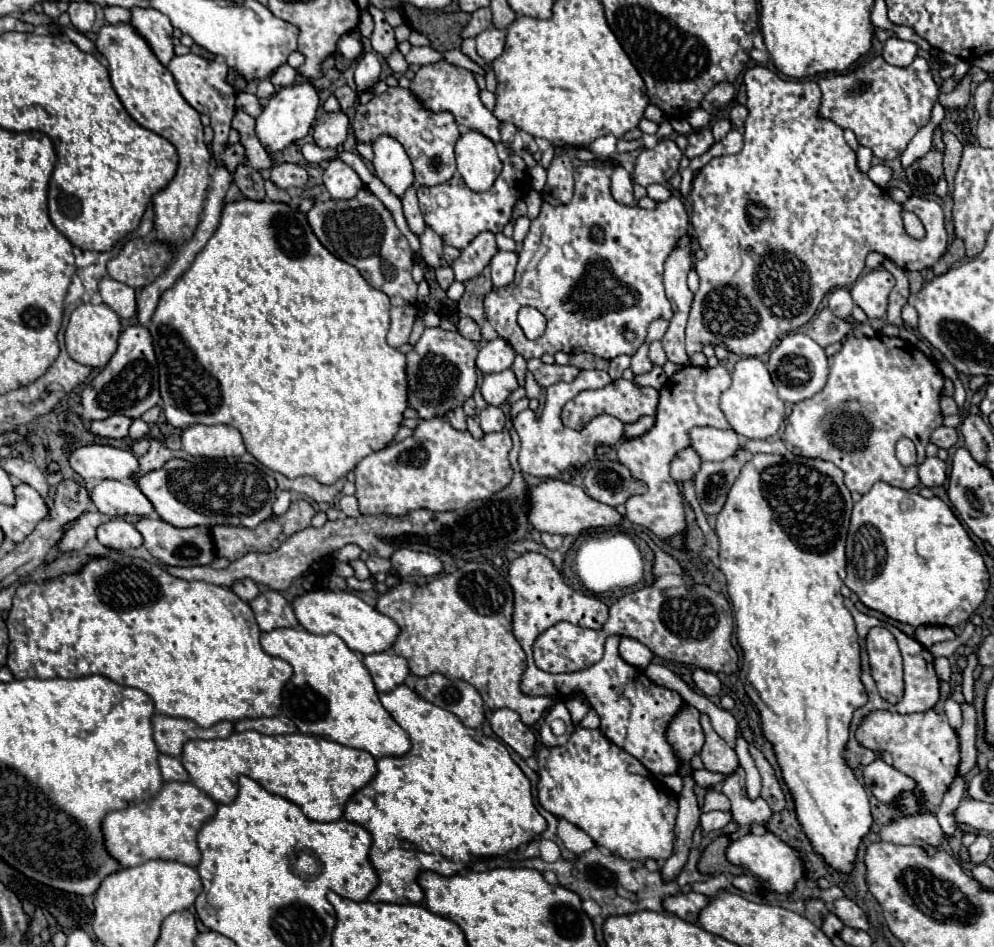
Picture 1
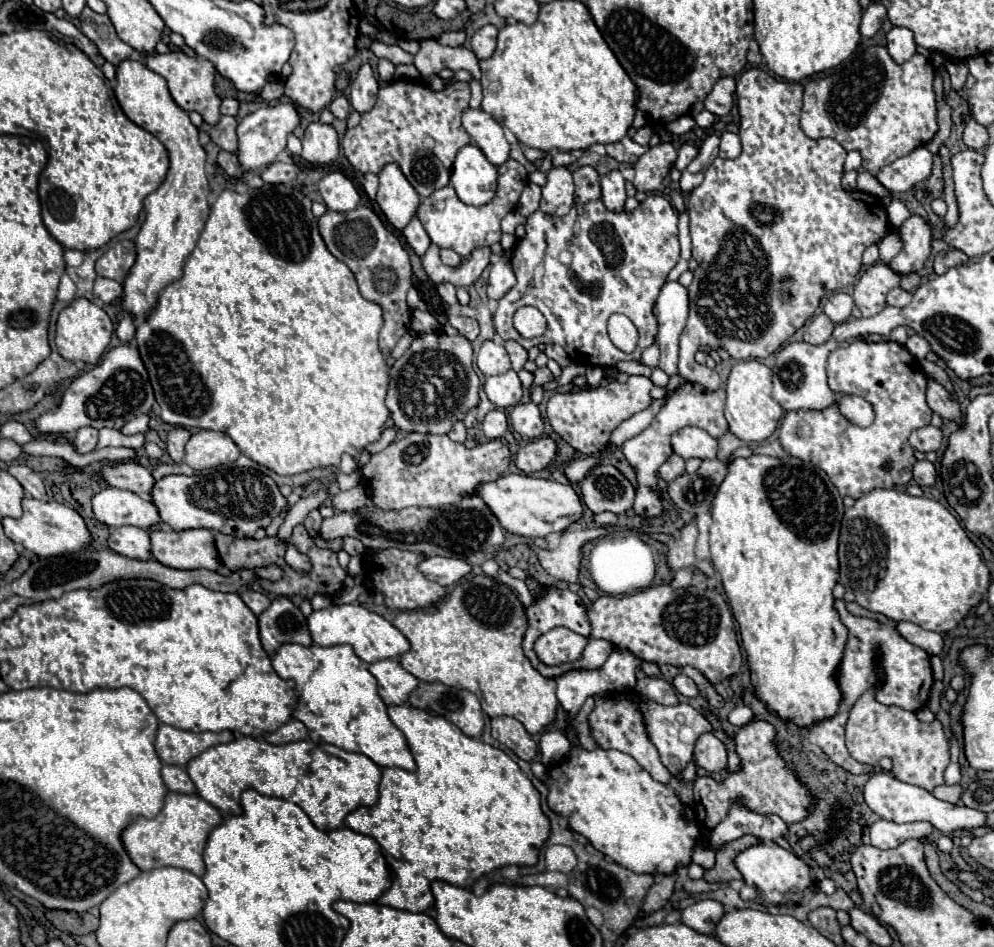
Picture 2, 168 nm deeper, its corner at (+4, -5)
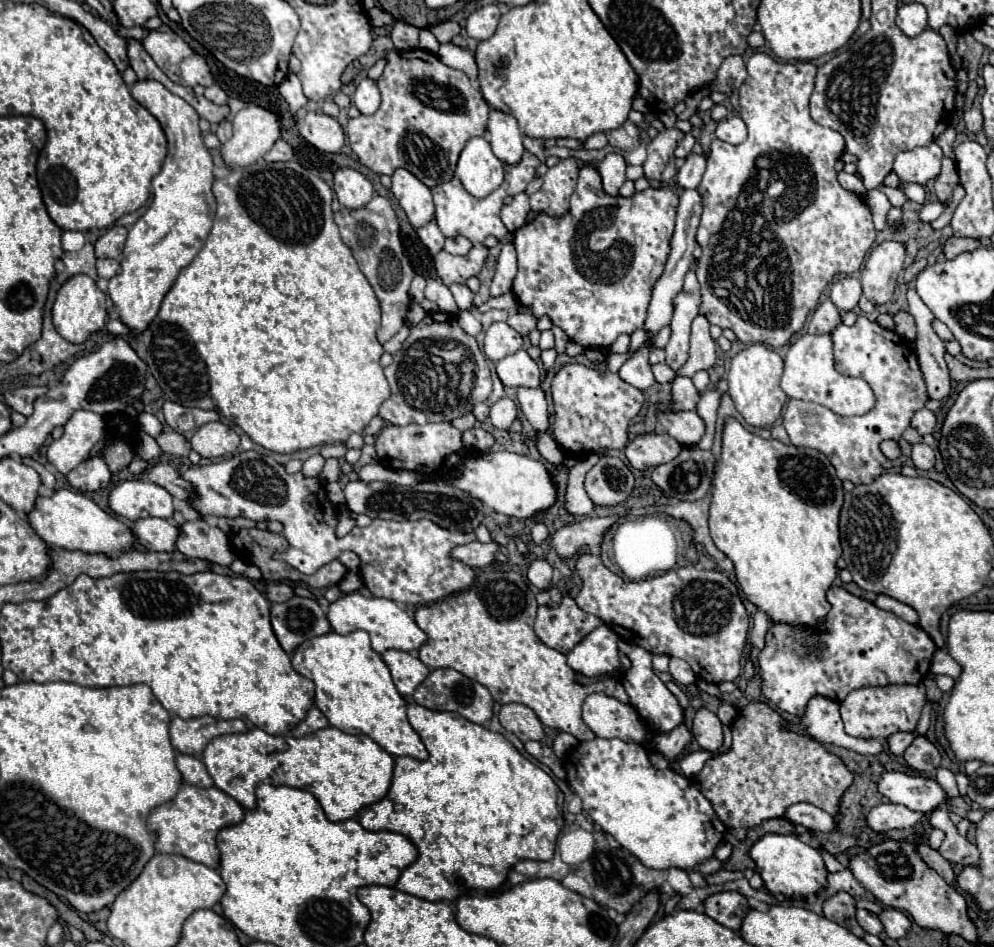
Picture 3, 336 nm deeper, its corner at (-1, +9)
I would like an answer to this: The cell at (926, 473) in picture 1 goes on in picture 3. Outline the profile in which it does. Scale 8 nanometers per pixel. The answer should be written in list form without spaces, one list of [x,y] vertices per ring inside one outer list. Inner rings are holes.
[[[914,444],[912,446],[912,462],[918,470],[930,470],[936,462],[934,450],[928,444]]]

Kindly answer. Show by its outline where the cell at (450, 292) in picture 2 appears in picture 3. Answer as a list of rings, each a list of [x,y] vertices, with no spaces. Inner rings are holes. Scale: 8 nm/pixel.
[[[450,284],[450,292],[458,304],[460,310],[470,310],[472,308],[472,292],[468,290],[466,284]]]

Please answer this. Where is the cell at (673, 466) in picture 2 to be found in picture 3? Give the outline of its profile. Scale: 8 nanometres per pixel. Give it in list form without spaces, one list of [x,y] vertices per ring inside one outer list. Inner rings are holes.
[[[666,432],[662,434],[644,434],[628,442],[626,458],[636,470],[646,470],[672,462],[680,454],[682,446]]]

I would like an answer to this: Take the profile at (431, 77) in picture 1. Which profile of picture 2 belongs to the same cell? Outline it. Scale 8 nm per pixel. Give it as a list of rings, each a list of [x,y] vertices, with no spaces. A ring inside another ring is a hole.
[[[469,108],[463,116],[463,126],[493,166],[501,166],[509,158],[511,146],[503,134],[503,126],[487,112]]]

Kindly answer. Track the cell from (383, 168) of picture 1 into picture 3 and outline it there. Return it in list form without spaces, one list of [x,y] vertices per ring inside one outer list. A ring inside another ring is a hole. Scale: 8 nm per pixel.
[[[406,168],[394,170],[390,192],[400,202],[414,228],[420,228],[434,218],[434,202],[430,188],[424,186],[418,178],[414,178],[414,174],[410,174]]]

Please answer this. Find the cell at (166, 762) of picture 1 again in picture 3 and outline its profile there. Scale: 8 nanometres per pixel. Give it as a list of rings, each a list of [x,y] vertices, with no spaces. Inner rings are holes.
[[[178,754],[178,756],[176,756],[176,768],[180,770],[182,780],[188,782],[188,784],[194,784],[194,786],[200,786],[200,788],[210,788],[210,786],[214,786],[214,782],[212,782],[212,778],[208,776],[206,766],[202,764],[202,760],[198,760],[198,758],[194,758],[194,756]]]

